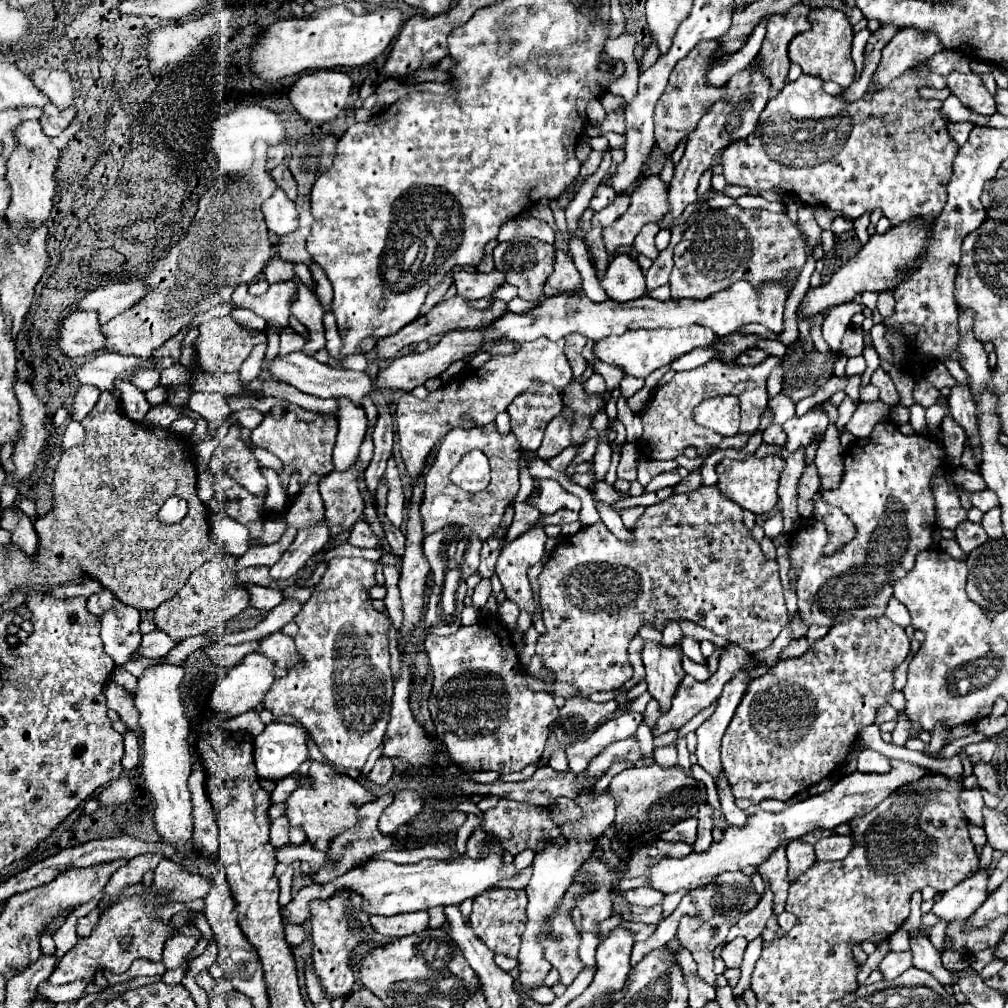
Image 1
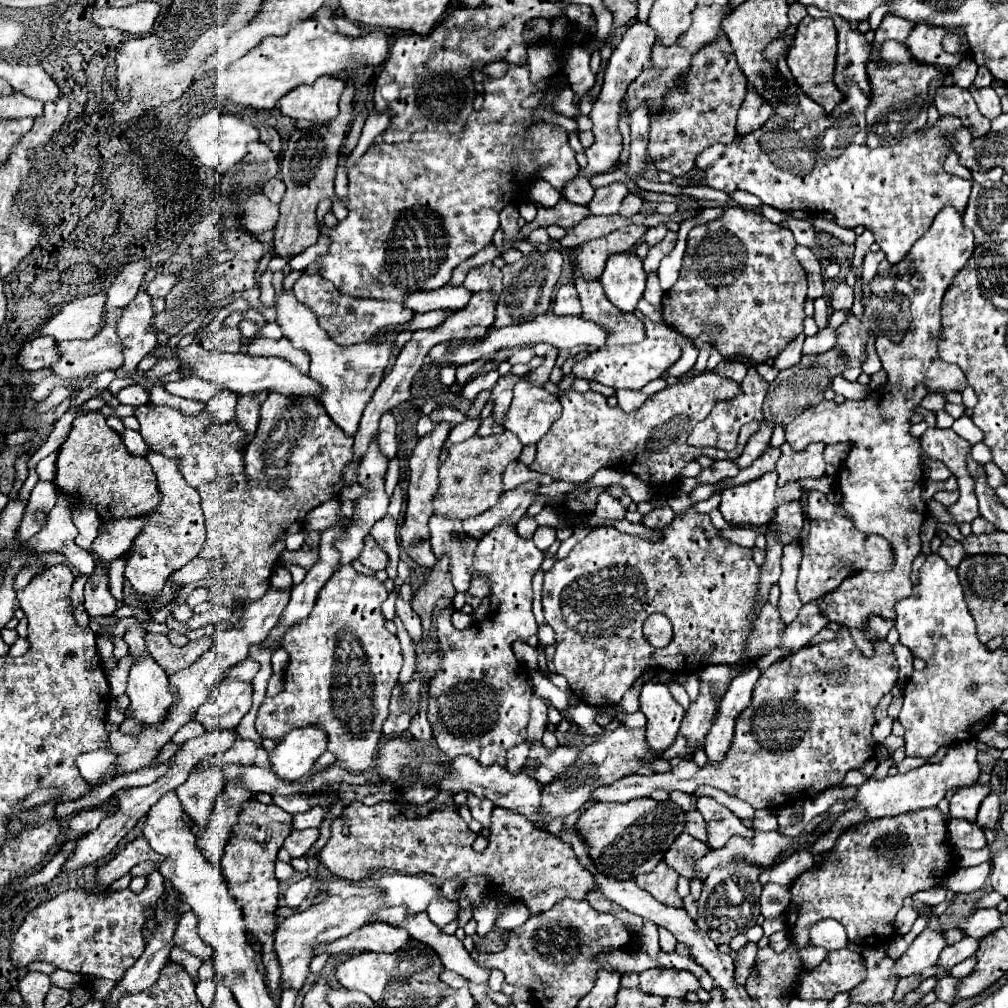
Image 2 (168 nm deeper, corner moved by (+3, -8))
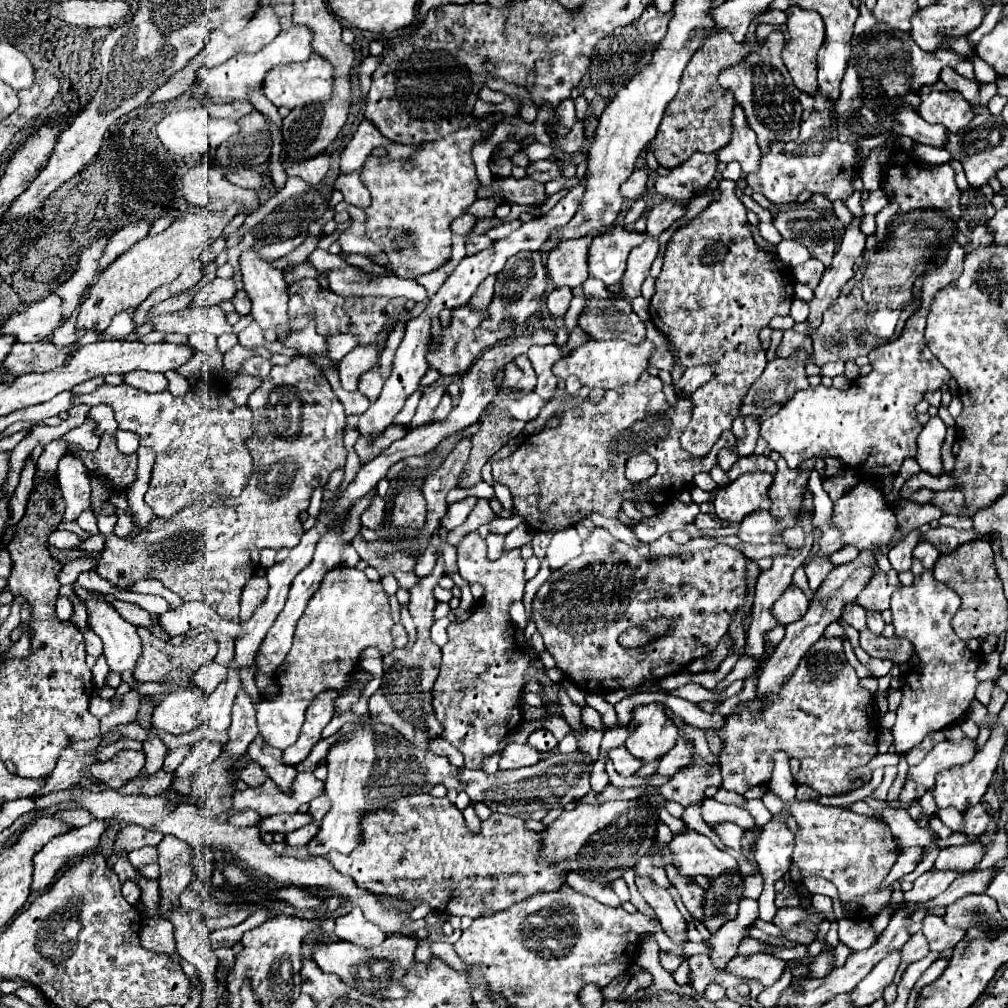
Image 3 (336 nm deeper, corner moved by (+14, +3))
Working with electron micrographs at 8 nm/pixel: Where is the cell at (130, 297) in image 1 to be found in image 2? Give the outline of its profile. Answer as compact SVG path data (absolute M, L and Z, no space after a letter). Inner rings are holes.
M104 294L72 300L40 328L40 336L52 336L56 342L92 338L100 330L104 302Z

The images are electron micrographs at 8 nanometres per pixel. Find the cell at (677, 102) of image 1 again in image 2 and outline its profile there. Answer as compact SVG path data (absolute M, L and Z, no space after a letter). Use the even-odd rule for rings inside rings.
M720 36L710 46L704 46L692 60L692 72L688 74L688 92L676 92L676 96L668 96L668 108L672 108L672 116L656 116L650 128L650 142L648 142L648 156L658 170L664 170L676 178L686 176L694 168L694 158L704 148L720 142L732 144L736 136L736 112L746 96L748 84L744 76L740 76L740 68L736 68L736 58L732 56L732 48L726 36Z

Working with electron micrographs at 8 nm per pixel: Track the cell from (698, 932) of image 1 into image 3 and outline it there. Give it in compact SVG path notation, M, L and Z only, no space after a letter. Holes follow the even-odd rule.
M635 877L635 885L639 889L639 893L645 897L645 901L653 907L663 931L669 935L669 939L673 943L683 943L685 941L685 927L687 921L685 917L679 913L671 893L665 887L655 885L655 881L651 877Z

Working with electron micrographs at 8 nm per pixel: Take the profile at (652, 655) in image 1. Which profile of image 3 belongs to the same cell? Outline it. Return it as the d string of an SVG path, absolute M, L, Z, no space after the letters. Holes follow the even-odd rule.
M663 703L635 707L629 729L631 735L625 747L643 763L659 759L677 741L677 725L665 715Z

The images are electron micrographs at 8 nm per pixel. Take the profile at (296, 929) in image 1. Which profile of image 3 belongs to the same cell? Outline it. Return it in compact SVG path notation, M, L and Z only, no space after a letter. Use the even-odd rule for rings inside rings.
M353 909L351 913L337 917L335 919L335 935L341 941L349 941L359 947L381 945L381 941L385 941L385 937L387 937L377 925L373 925L371 921L367 921L363 917L361 909Z

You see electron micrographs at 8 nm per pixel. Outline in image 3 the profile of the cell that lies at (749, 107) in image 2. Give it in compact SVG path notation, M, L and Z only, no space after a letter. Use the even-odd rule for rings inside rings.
M741 105L733 107L733 137L725 149L717 151L717 159L723 163L737 161L745 173L757 171L761 157L761 149L757 145L757 137L753 129L749 129L749 123L745 121L745 113Z

